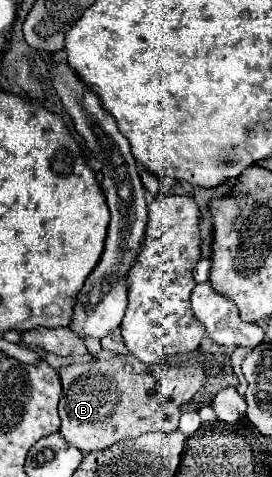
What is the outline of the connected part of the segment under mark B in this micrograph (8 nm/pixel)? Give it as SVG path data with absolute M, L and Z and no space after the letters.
M132 353L62 365L58 373L62 381L60 433L70 445L78 445L86 453L106 449L120 439L138 437L148 431L176 431L186 393L194 395L206 377L200 363L186 373L186 363L168 365L160 361L146 365Z

